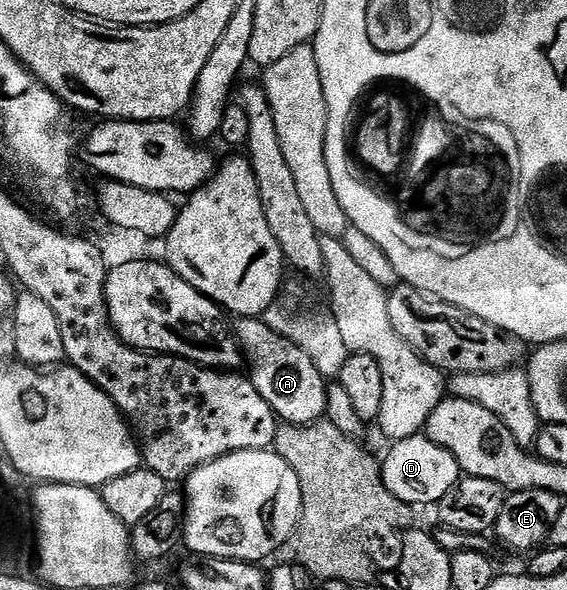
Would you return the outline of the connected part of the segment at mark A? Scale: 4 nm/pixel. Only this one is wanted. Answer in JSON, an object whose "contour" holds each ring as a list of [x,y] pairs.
{"contour":[[[245,317],[236,320],[233,332],[239,338],[246,364],[251,365],[249,380],[257,387],[257,395],[269,403],[280,422],[288,425],[316,424],[327,412],[328,382],[317,371],[313,359],[301,351],[289,339],[273,332],[266,320],[258,317]]]}

